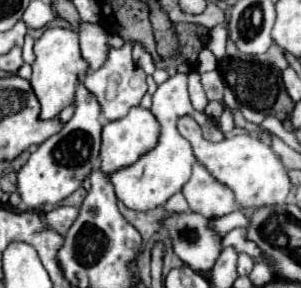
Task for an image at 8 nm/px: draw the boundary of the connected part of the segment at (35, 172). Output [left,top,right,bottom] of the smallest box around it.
[17,82,101,210]

